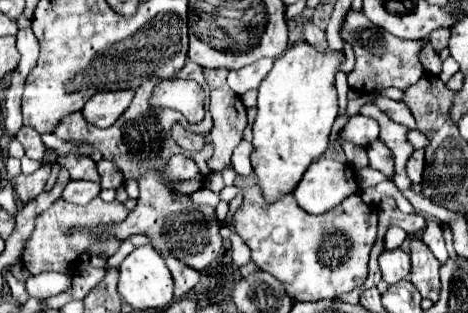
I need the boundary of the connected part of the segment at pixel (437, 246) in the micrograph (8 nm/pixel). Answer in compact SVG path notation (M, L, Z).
M427 223L425 231L423 231L423 237L421 241L433 251L433 255L437 257L439 263L445 263L449 259L447 255L447 249L445 249L445 239L443 239L443 231L441 231L441 225L439 223Z

